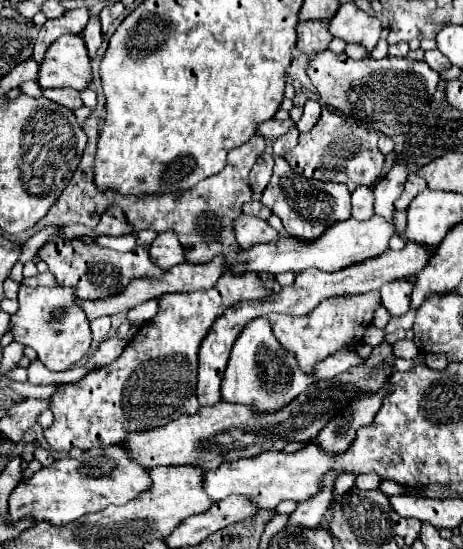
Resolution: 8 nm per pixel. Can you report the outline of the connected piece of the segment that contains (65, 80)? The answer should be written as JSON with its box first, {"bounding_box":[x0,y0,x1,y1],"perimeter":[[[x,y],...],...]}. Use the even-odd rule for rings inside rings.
{"bounding_box":[38,34,92,90],"perimeter":[[[64,34],[44,56],[38,74],[40,88],[74,88],[86,90],[92,82],[92,68],[88,48],[82,34]]]}

